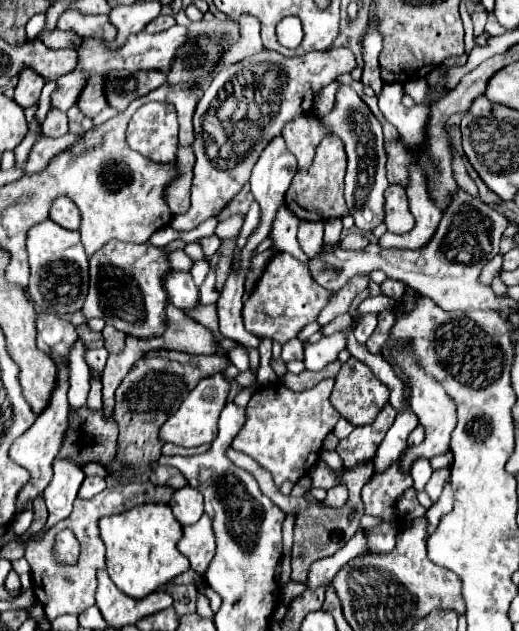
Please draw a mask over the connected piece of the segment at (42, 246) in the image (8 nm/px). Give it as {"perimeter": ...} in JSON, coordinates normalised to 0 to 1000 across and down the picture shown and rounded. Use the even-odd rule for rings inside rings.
{"perimeter":[[[87,349],[56,365],[52,396],[56,396],[56,418],[60,418],[60,441],[56,441],[52,463],[67,488],[106,498],[152,494],[164,482],[164,463],[171,456],[171,418],[152,368],[125,365],[102,349]]]}

